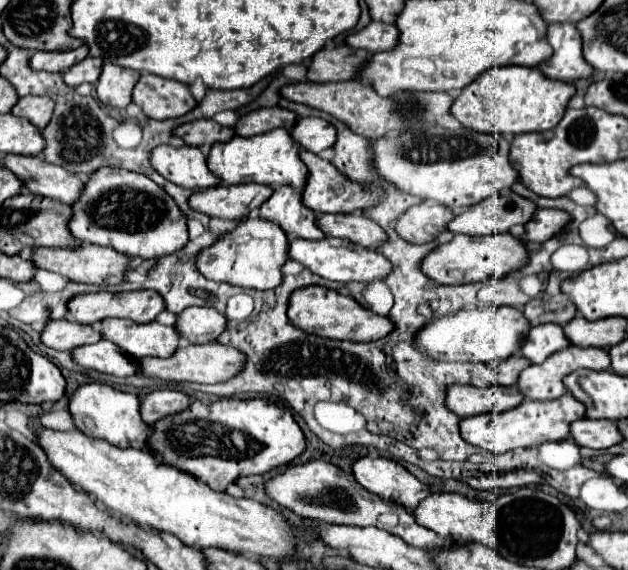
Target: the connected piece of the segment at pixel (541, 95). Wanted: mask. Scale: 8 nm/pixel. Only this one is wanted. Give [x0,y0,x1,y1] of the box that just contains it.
[450,65,574,135]

